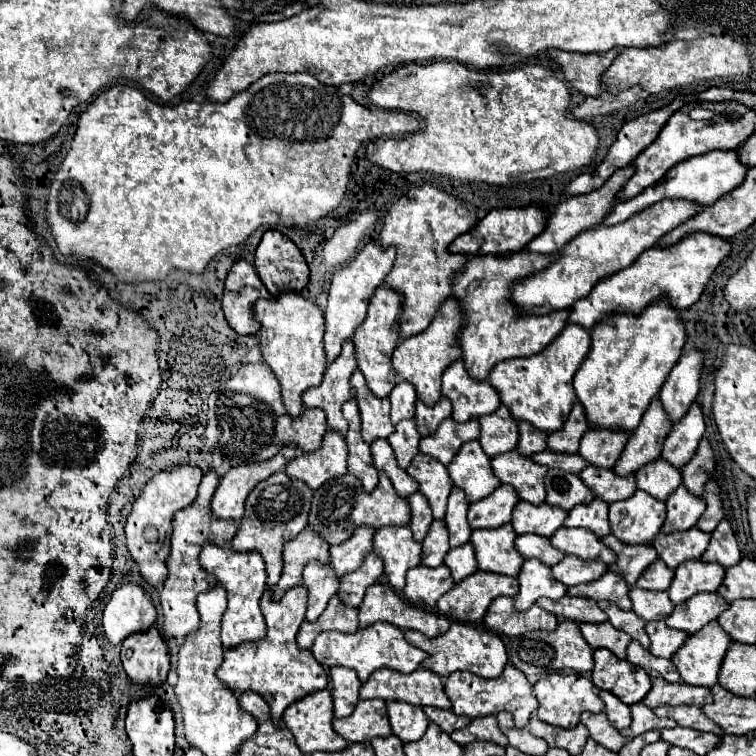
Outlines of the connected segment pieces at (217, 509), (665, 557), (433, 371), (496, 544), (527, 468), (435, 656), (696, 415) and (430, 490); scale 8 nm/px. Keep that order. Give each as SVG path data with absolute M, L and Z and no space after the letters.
M289 444L279 450L277 456L263 460L263 462L251 462L231 468L219 482L217 492L211 502L211 512L217 518L223 520L241 520L245 512L245 500L247 494L265 478L269 478L275 472L281 472L291 458L297 456L297 446Z
M693 526L691 530L685 530L685 532L673 532L673 534L659 532L657 538L653 540L653 546L659 558L669 568L677 568L685 560L701 558L701 554L707 550L709 538L711 534L705 534L703 530Z
M447 298L441 310L437 312L435 320L429 324L427 330L405 338L393 352L393 368L399 376L413 382L417 396L425 404L435 404L441 398L441 374L443 370L453 362L461 358L461 348L457 346L457 332L461 332L463 326L463 308L455 298Z
M511 522L493 530L473 530L471 544L475 546L479 570L517 576L525 560L515 548L515 538Z
M517 450L491 458L491 466L503 484L513 484L517 488L521 500L531 504L545 502L545 466L535 464L529 456L517 454Z
M453 622L451 628L437 638L427 638L417 630L405 630L405 640L429 654L429 658L421 666L433 670L439 676L449 676L455 670L469 670L481 678L497 678L507 664L507 650L503 640L495 632L473 624Z
M693 402L687 414L673 426L671 434L667 436L661 456L665 456L677 468L685 466L689 458L695 454L703 432L705 432L705 422L701 408L697 402Z
M419 452L413 458L411 466L407 468L407 474L419 482L419 492L429 500L429 506L433 510L433 518L435 520L445 518L447 498L453 488L447 466L441 464L437 458Z

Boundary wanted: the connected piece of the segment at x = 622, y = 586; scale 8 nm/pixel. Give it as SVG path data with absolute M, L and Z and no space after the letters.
M607 570L603 574L603 578L597 578L597 580L587 582L587 584L571 586L567 590L567 596L583 596L583 598L591 598L591 600L609 600L623 610L633 610L629 590L631 590L631 586L619 574Z

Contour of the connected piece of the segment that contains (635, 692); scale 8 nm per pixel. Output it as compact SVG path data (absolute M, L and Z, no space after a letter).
M605 648L595 650L595 668L591 680L597 688L615 694L623 704L641 702L651 690L651 680L643 668L613 656L613 652Z

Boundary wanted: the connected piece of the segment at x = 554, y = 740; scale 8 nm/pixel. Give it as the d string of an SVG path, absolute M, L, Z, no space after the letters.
M533 716L529 720L527 728L533 736L541 736L551 748L563 748L569 754L581 754L581 750L585 748L585 742L589 738L589 732L585 726L581 726L581 722L575 728L557 728L557 726L545 724Z

